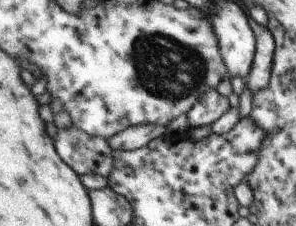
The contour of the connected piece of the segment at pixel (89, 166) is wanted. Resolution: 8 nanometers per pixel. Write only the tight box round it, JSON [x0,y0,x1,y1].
[54,123,114,178]

